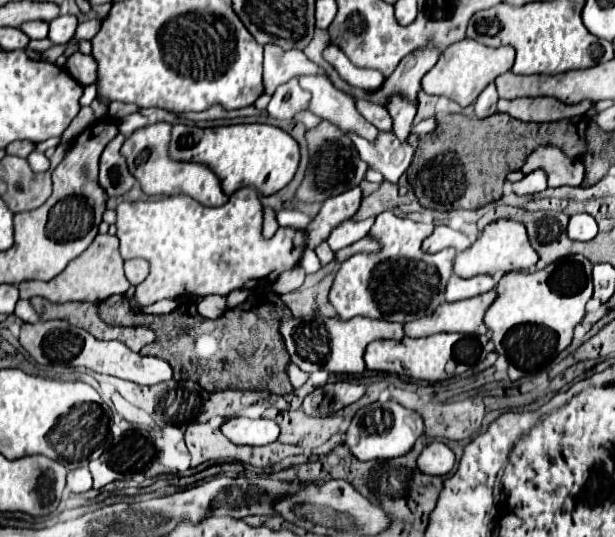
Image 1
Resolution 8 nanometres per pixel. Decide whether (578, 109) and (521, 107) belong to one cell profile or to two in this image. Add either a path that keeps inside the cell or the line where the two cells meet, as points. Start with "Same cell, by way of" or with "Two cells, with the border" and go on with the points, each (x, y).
Same cell, by way of (550, 111)

